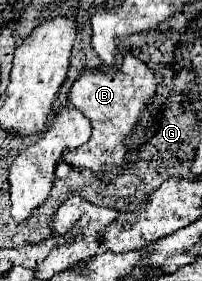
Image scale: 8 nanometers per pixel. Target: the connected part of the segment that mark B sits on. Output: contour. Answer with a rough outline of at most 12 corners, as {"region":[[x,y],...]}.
{"region":[[123,53],[113,75],[83,71],[69,101],[91,119],[73,169],[125,161],[123,139],[155,95],[155,75]]}

